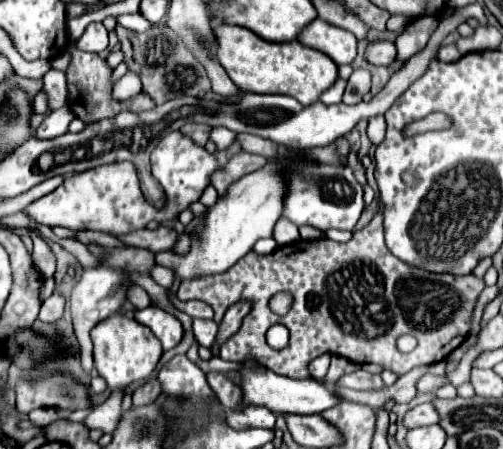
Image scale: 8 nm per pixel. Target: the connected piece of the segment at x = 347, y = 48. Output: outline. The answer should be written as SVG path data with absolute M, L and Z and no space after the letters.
M318 17L300 31L298 41L302 45L308 45L312 49L326 53L338 65L352 63L352 59L356 57L356 47L358 47L358 39L350 31L324 23Z

